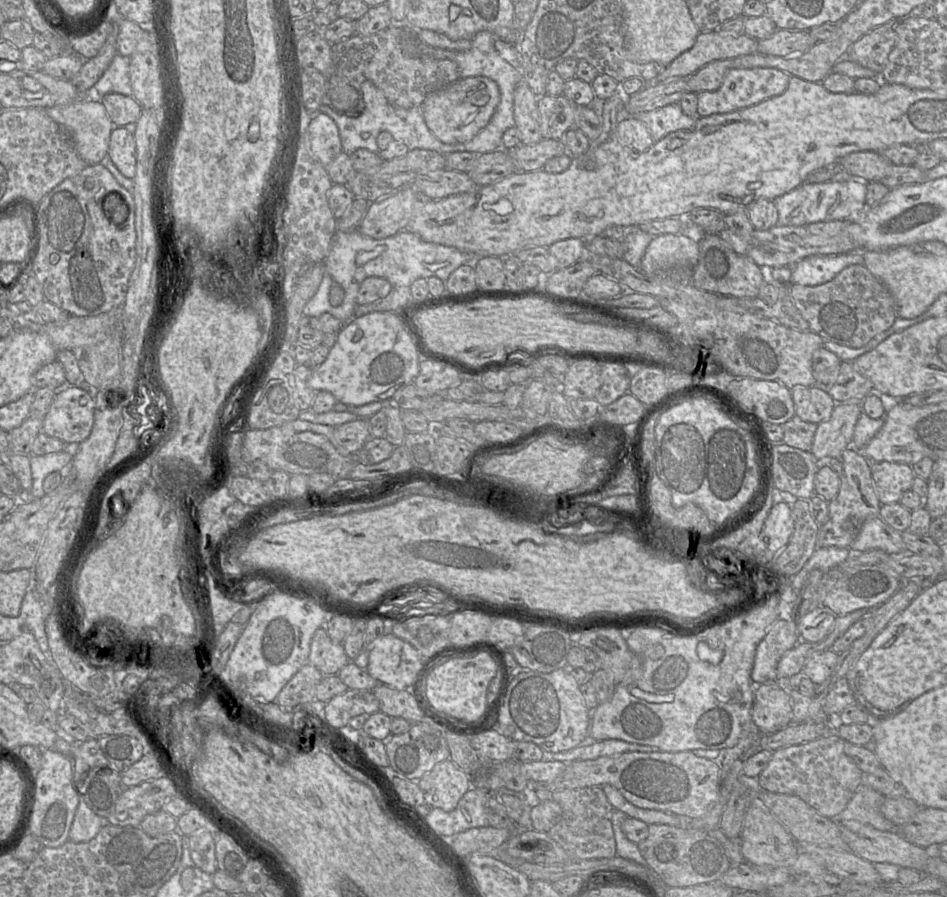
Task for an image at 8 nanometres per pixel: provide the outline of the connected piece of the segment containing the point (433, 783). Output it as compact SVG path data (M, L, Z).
M450 759L437 763L418 781L425 803L446 812L456 808L461 797L472 786L472 778Z

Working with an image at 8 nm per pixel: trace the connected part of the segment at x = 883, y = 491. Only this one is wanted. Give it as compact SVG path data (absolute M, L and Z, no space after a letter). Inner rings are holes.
M888 461L871 463L871 473L882 505L900 502L902 495L912 490L915 474L911 465Z

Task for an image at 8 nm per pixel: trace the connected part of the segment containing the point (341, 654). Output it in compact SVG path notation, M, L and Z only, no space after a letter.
M325 626L318 628L310 642L308 663L316 667L323 676L337 675L349 661L342 644L335 644L327 634Z

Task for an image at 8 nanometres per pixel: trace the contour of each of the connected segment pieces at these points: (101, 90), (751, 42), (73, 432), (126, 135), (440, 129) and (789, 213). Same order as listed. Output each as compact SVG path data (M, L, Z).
M116 55L111 61L109 67L104 72L98 82L91 88L91 90L85 94L86 99L81 100L92 100L102 102L103 96L108 93L118 93L131 98L134 98L133 90L131 88L130 76L129 76L129 63L130 57L124 57L122 55Z
M720 30L700 32L695 44L669 65L662 67L654 82L669 78L689 78L712 61L734 58L757 52L758 40L741 34L726 34Z
M71 386L56 390L43 418L42 431L66 444L80 444L92 430L94 409L94 398L82 388Z
M114 127L110 135L108 156L128 179L136 174L136 144L134 134L124 127Z
M485 76L458 79L427 96L421 105L425 123L445 144L465 143L474 138L490 121L500 101L497 83Z
M851 178L847 182L833 182L825 183L803 183L794 190L781 195L773 200L773 203L778 212L779 226L803 226L817 222L827 222L834 220L848 220L853 221L866 209L866 193L867 184L872 181L867 181L864 178Z

